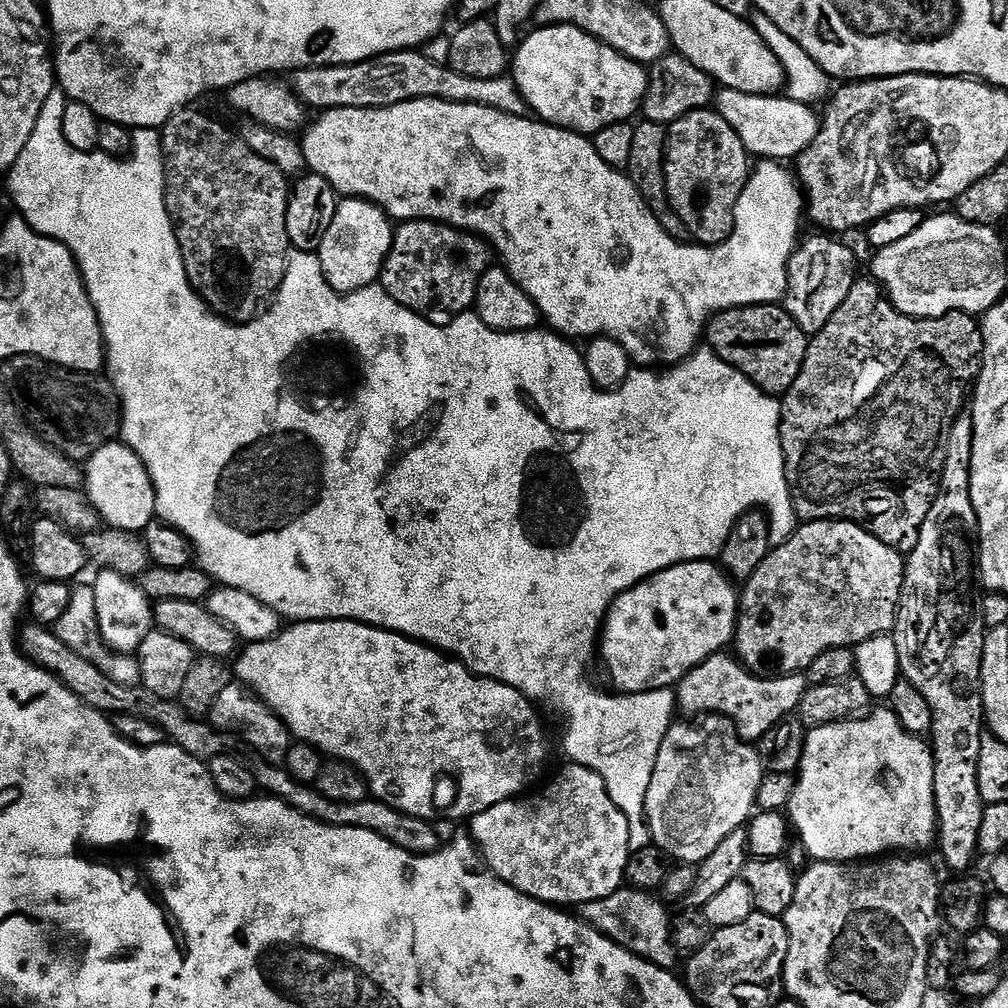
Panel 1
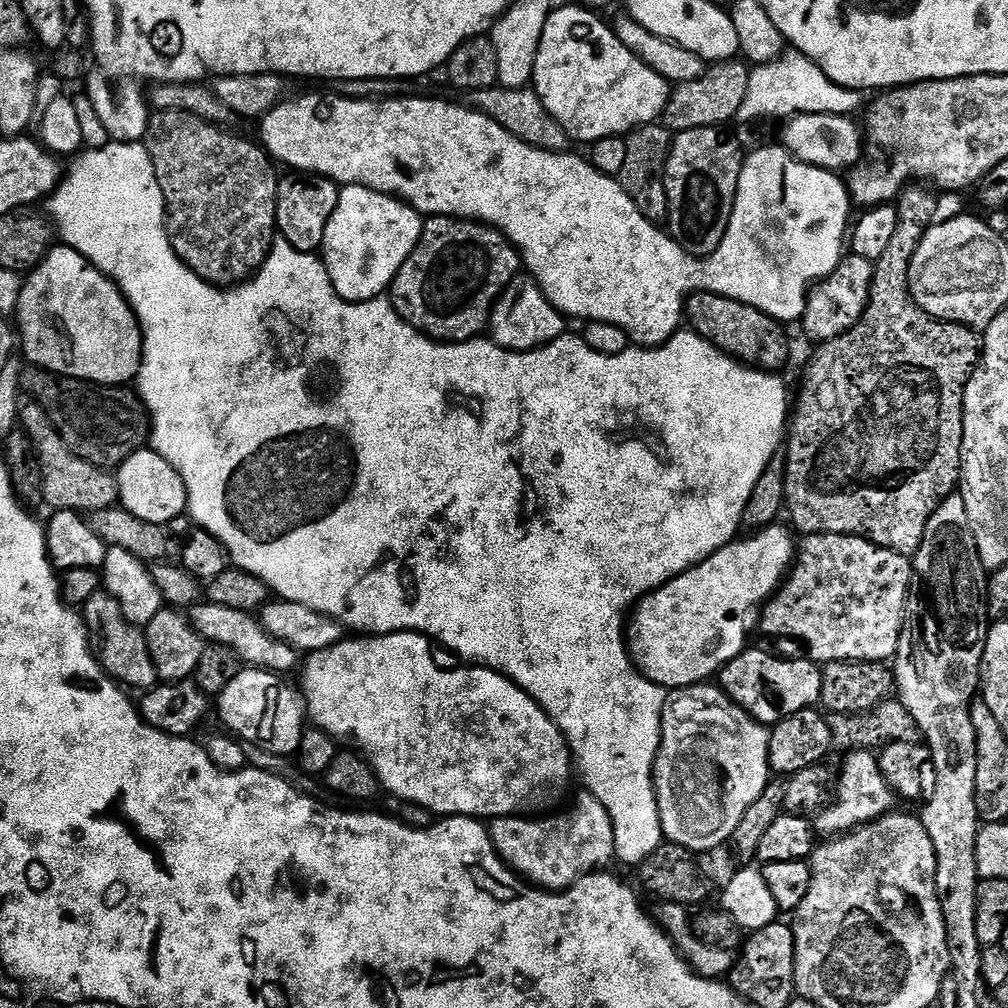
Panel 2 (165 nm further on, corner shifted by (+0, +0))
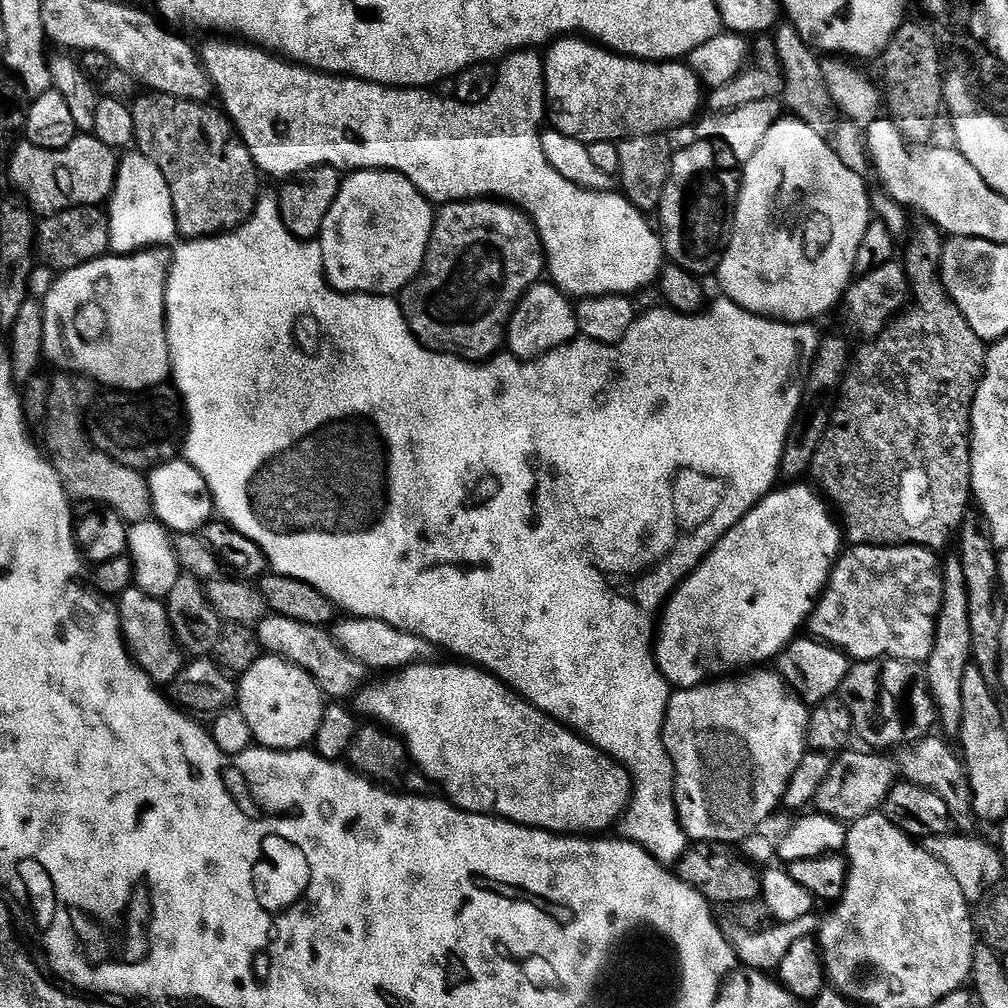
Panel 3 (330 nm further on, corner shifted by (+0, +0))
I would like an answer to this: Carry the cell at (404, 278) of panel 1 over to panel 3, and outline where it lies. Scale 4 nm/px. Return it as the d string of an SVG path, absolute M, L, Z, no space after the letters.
M495 198L462 200L445 204L435 213L424 266L399 293L398 303L410 330L431 352L483 362L505 347L508 319L524 297L524 291L541 283L545 272L544 244L525 212L515 204Z

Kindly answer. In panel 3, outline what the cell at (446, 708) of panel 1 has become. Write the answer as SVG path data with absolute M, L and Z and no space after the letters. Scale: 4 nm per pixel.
M429 662L427 664L412 664L408 668L402 668L399 672L380 678L377 684L365 683L364 687L355 693L355 711L361 717L375 722L391 730L404 742L411 763L417 764L424 771L428 780L433 780L438 787L444 788L443 795L463 812L476 812L479 816L498 816L501 820L509 820L515 824L521 824L527 828L540 828L544 832L553 834L604 834L608 827L615 825L627 812L632 798L632 778L628 772L616 763L612 757L600 752L595 746L577 736L575 732L565 728L557 720L548 719L548 715L539 712L536 707L525 700L524 697L513 692L507 684L504 684L491 672L485 672L479 666L469 666L464 662L452 662L456 664L440 664L441 662Z

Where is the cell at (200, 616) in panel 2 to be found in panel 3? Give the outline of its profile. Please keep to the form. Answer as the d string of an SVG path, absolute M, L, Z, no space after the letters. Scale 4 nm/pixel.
M269 614L255 625L254 631L260 640L261 649L267 655L280 656L294 666L306 670L306 674L310 674L316 679L316 684L325 697L331 698L333 701L347 701L347 696L349 695L349 699L353 693L363 688L369 679L370 669L362 662L350 658L350 654L346 654L346 650L342 650L342 646L338 646L338 642L332 637L328 628L310 626L306 622L298 622L294 618Z

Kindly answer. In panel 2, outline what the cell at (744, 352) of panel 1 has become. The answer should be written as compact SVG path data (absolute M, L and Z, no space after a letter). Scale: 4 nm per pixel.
M695 292L688 298L686 320L691 331L706 338L706 342L710 342L718 351L725 352L733 360L739 360L742 364L755 366L761 370L780 370L776 368L782 367L788 360L788 336L784 333L785 325L770 314L766 314L761 308L755 308L741 300L726 298L722 294L713 292Z

